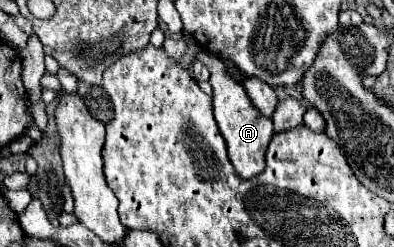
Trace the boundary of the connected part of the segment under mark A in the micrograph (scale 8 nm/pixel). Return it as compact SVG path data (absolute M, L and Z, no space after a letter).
M201 51L197 59L203 61L211 71L209 83L213 87L213 113L215 113L215 121L227 141L229 159L235 165L235 171L239 177L251 179L265 169L265 151L275 133L273 123L269 117L259 113L259 109L251 103L249 95L245 93L245 87L227 73L225 65L215 55Z

